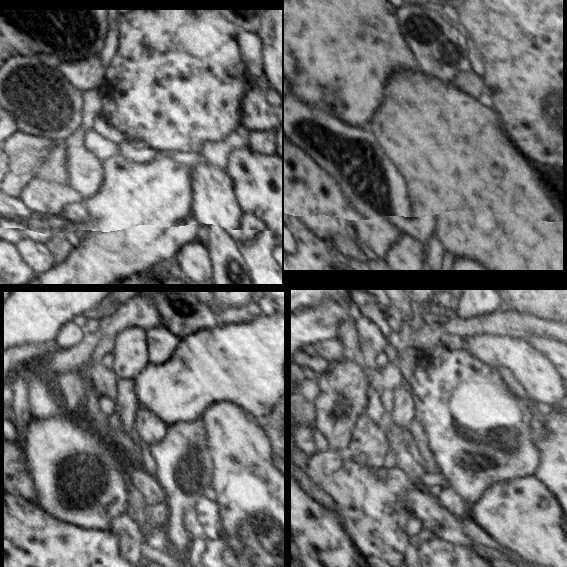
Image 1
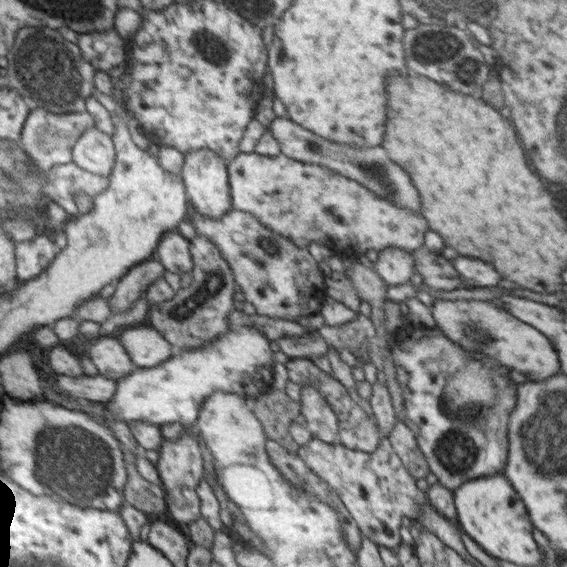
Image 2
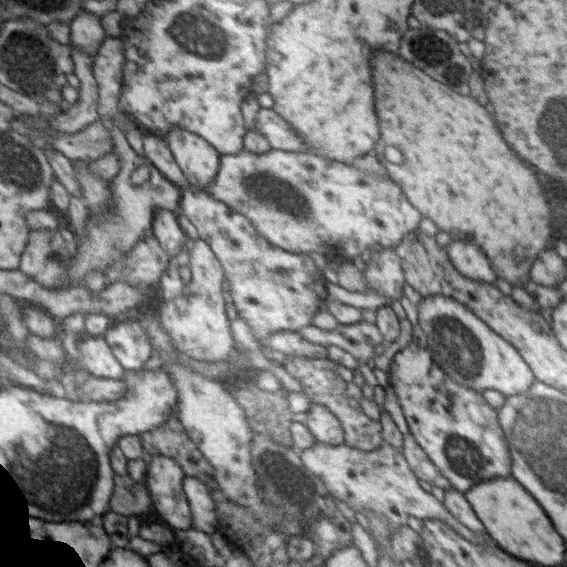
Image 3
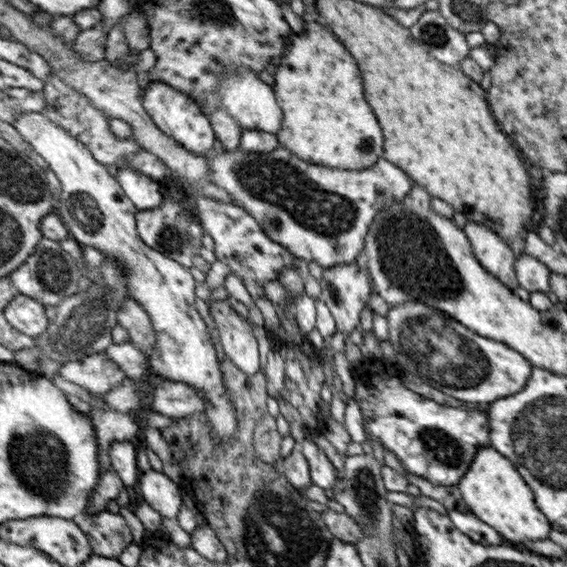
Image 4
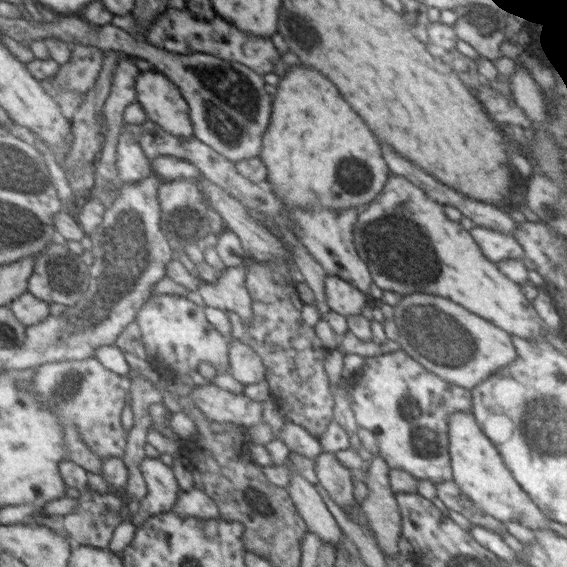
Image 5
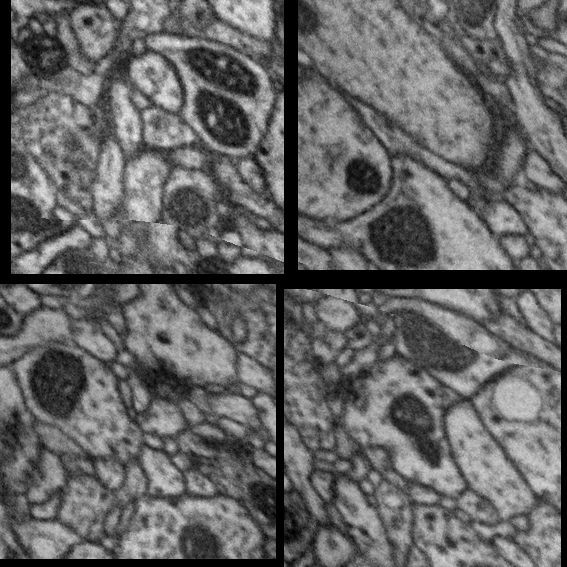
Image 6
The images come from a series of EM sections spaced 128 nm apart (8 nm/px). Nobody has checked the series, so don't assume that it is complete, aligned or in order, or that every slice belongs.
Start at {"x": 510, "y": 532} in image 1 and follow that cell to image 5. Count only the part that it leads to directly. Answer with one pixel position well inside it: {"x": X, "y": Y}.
{"x": 479, "y": 470}

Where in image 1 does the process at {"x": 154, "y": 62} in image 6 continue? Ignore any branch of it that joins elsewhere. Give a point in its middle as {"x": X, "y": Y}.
{"x": 215, "y": 206}

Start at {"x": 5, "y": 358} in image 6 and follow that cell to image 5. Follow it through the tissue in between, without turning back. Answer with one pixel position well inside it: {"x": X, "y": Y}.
{"x": 130, "y": 253}

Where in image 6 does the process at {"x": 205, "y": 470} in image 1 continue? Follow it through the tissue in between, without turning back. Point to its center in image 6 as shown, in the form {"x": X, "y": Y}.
{"x": 166, "y": 480}

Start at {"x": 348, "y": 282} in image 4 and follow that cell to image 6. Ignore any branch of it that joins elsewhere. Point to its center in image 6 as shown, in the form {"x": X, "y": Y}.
{"x": 339, "y": 317}

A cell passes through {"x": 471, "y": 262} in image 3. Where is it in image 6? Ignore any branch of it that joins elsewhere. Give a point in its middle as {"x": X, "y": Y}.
{"x": 501, "y": 217}

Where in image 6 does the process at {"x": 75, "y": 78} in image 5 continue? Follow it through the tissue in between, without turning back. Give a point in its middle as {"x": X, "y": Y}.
{"x": 96, "y": 29}

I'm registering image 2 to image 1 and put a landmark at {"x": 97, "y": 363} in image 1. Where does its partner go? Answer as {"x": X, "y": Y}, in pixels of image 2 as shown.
{"x": 78, "y": 367}

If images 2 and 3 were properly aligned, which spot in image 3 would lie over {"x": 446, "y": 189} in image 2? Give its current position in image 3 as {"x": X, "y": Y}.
{"x": 438, "y": 180}

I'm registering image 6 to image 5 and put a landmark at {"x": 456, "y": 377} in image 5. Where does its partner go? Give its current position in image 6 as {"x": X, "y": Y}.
{"x": 462, "y": 384}

